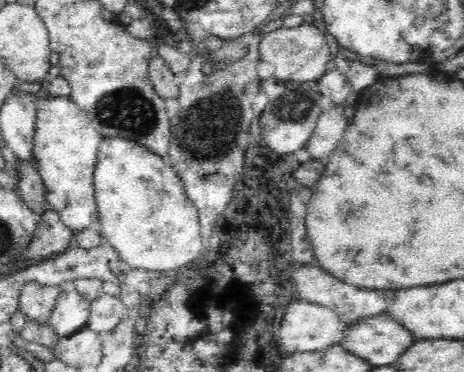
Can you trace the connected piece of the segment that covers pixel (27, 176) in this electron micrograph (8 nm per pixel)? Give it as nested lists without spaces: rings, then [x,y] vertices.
[[[18,161],[17,171],[19,171],[20,198],[34,213],[42,216],[46,212],[44,205],[48,202],[47,188],[38,173],[35,162]]]

